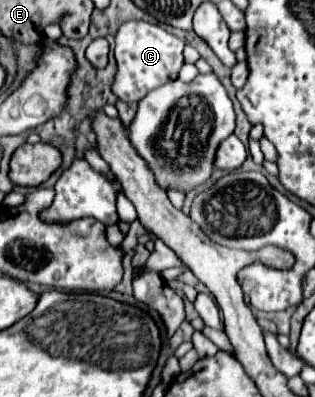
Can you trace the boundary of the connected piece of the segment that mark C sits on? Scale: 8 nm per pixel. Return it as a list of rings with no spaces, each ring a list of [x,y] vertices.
[[[128,20],[120,24],[116,32],[116,48],[114,48],[118,72],[112,84],[112,92],[124,102],[138,102],[150,90],[176,80],[178,70],[184,64],[182,50],[184,50],[184,40],[164,30],[162,26],[144,20]]]

